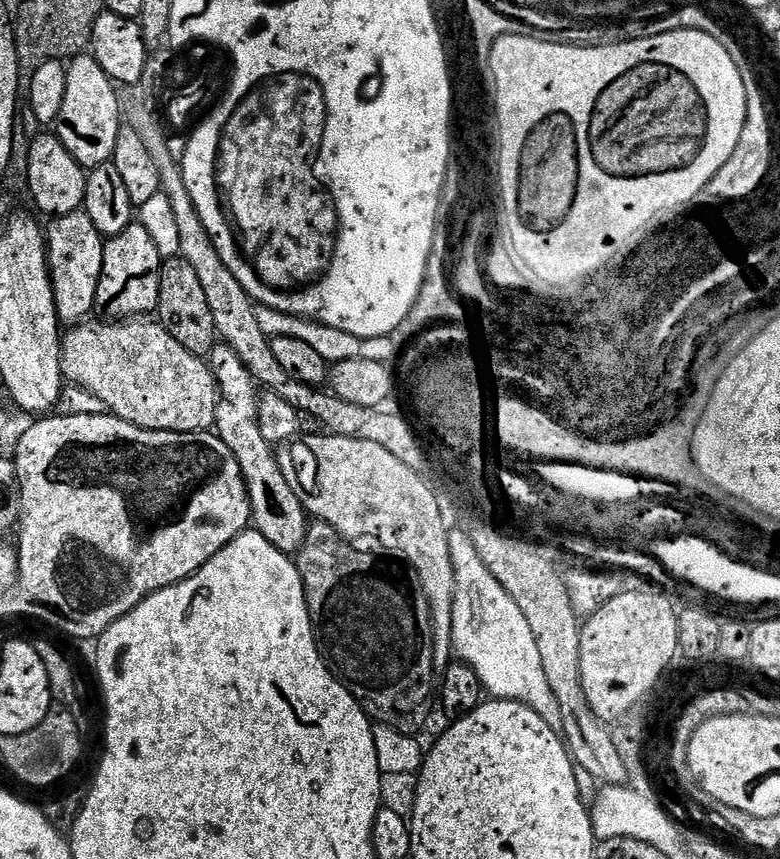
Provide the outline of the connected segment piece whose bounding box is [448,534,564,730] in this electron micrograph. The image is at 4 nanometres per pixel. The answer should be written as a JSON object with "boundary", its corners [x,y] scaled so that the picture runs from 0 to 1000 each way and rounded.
{"boundary":[[[581,623],[574,640],[585,674],[579,740],[583,767],[608,782],[627,811],[672,820],[688,829],[704,846],[717,849],[723,837],[715,827],[715,813],[710,813],[695,780],[694,763],[673,716],[614,652],[599,623]]]}

